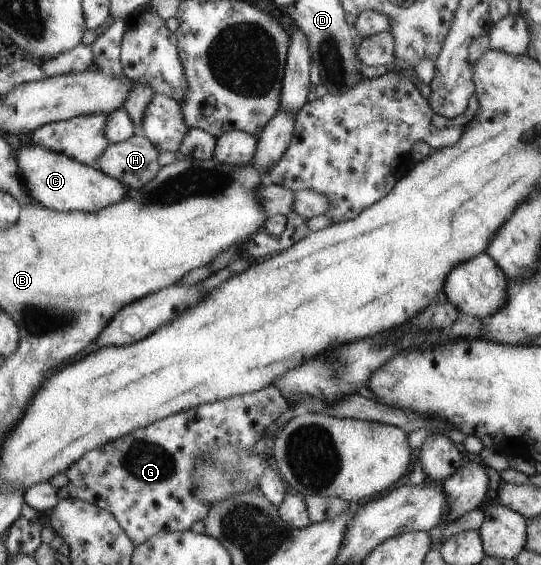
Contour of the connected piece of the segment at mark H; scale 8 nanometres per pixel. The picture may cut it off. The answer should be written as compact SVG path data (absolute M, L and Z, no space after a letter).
M137 133L125 140L107 144L94 162L94 167L121 182L127 191L137 190L157 174L160 167L157 153L152 142Z

